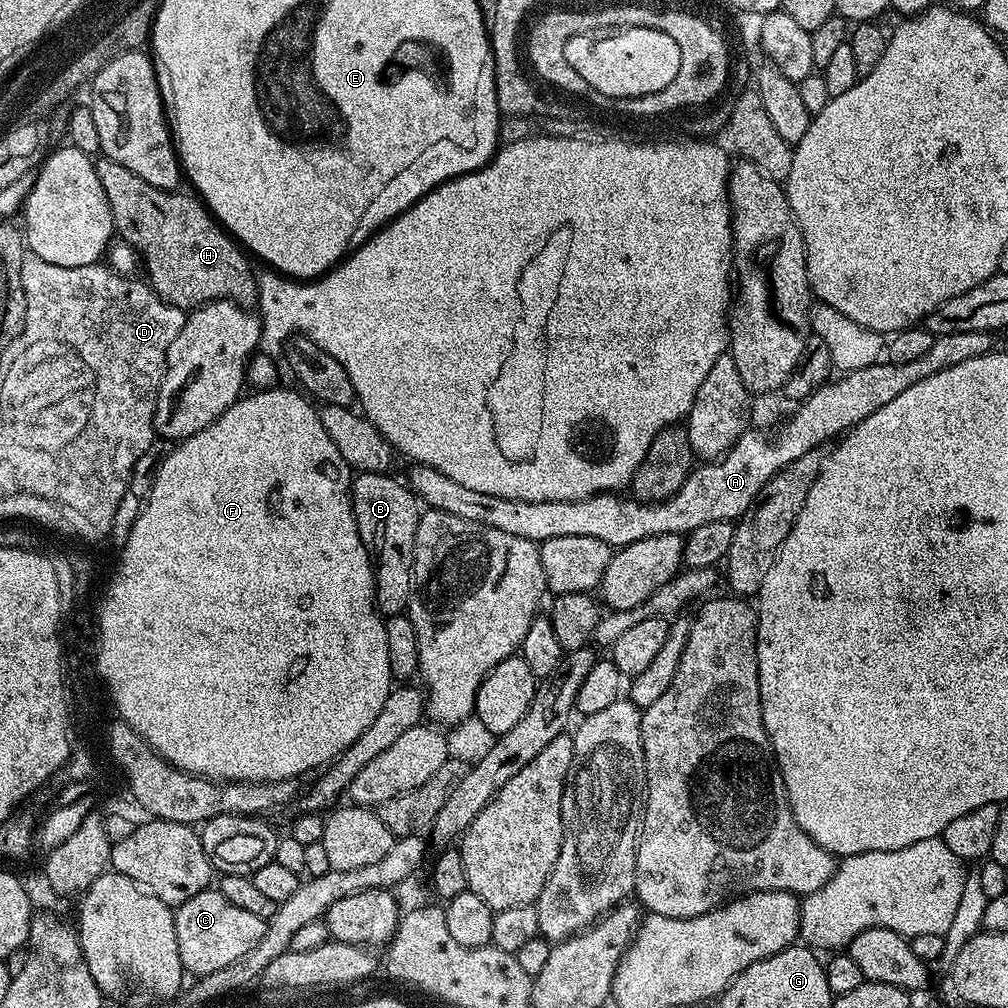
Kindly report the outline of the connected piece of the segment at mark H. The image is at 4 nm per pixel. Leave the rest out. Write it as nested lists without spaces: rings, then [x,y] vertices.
[[[107,158],[97,159],[95,166],[98,182],[102,182],[102,190],[106,194],[106,202],[110,202],[115,235],[134,249],[143,267],[144,264],[148,267],[147,283],[162,300],[185,310],[199,308],[211,300],[229,300],[245,310],[251,309],[257,303],[257,273],[252,272],[253,261],[195,195],[183,196],[183,191],[180,190],[150,186],[150,182],[126,170],[126,166]]]

